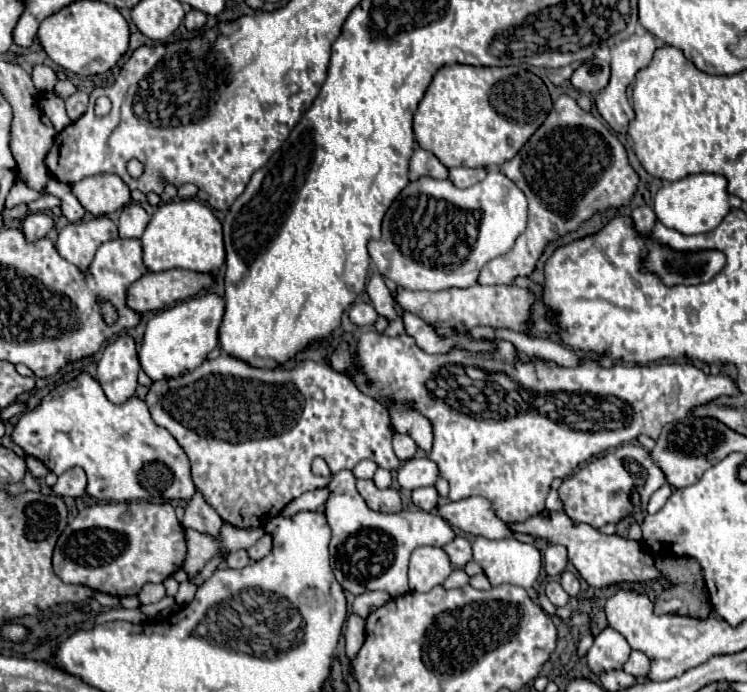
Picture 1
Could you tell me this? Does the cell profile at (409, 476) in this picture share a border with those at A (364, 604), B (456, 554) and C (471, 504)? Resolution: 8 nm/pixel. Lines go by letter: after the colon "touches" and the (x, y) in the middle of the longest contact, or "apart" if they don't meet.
A: apart
B: apart
C: apart

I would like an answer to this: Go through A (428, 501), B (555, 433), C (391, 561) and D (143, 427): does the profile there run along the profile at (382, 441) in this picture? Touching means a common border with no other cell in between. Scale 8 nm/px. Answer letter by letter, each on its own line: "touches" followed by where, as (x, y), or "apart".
A: apart
B: touches (364, 392)
C: touches (336, 473)
D: touches (174, 439)

